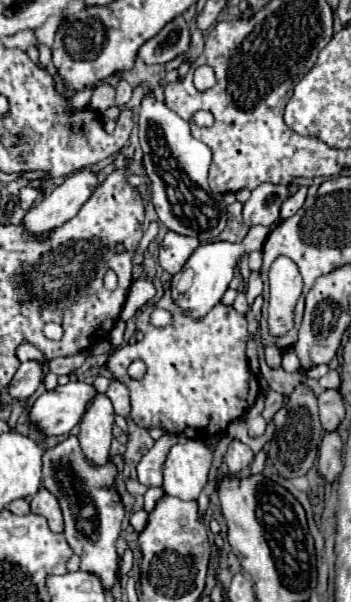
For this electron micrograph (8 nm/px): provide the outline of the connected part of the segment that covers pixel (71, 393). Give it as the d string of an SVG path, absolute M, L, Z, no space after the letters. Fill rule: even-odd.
M69 382L55 390L43 392L27 410L29 422L45 436L63 436L85 414L87 404L95 398L97 390L85 382Z

